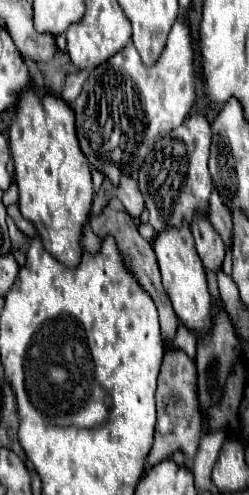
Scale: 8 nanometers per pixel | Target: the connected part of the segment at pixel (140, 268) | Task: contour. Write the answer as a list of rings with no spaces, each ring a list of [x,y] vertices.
[[[103,212],[99,216],[91,216],[89,218],[91,222],[91,228],[93,232],[99,236],[99,238],[105,238],[105,236],[113,236],[115,242],[117,242],[117,250],[125,256],[125,262],[127,262],[127,268],[129,272],[137,278],[139,286],[151,296],[151,300],[155,302],[157,306],[157,312],[159,312],[159,326],[161,326],[161,338],[163,338],[163,344],[165,348],[171,348],[173,346],[173,340],[175,340],[175,332],[177,332],[177,326],[179,326],[179,320],[173,312],[173,306],[169,302],[169,296],[161,284],[161,274],[159,274],[159,268],[157,268],[157,258],[155,258],[155,252],[151,248],[151,244],[147,240],[141,238],[141,234],[137,232],[137,226],[133,222],[133,218],[129,218],[125,212]]]

